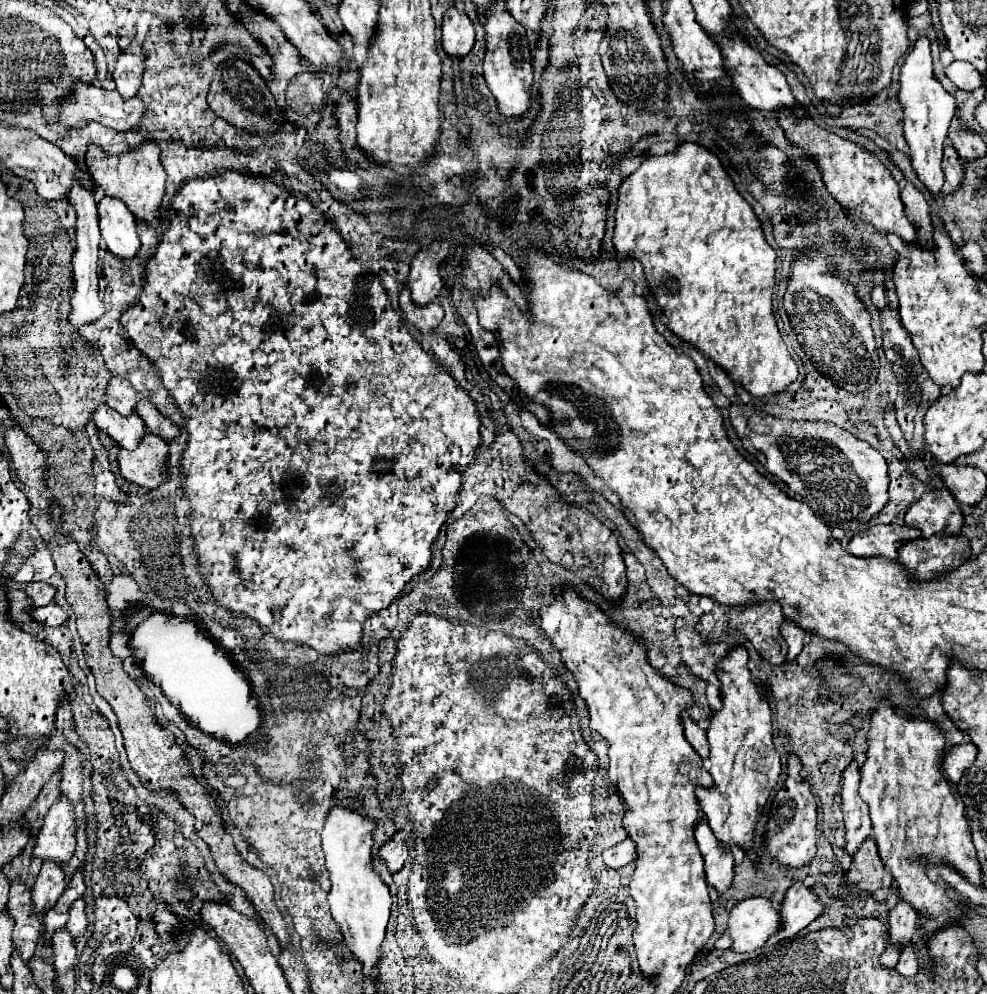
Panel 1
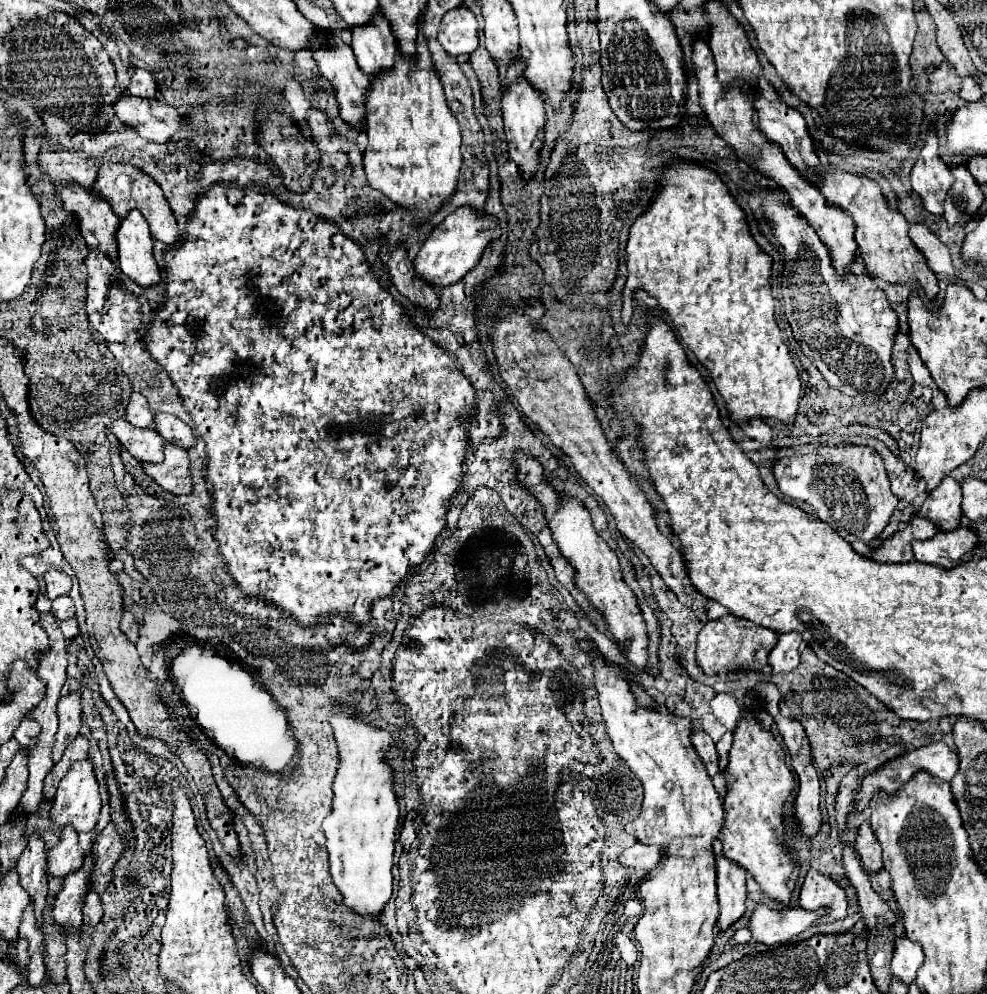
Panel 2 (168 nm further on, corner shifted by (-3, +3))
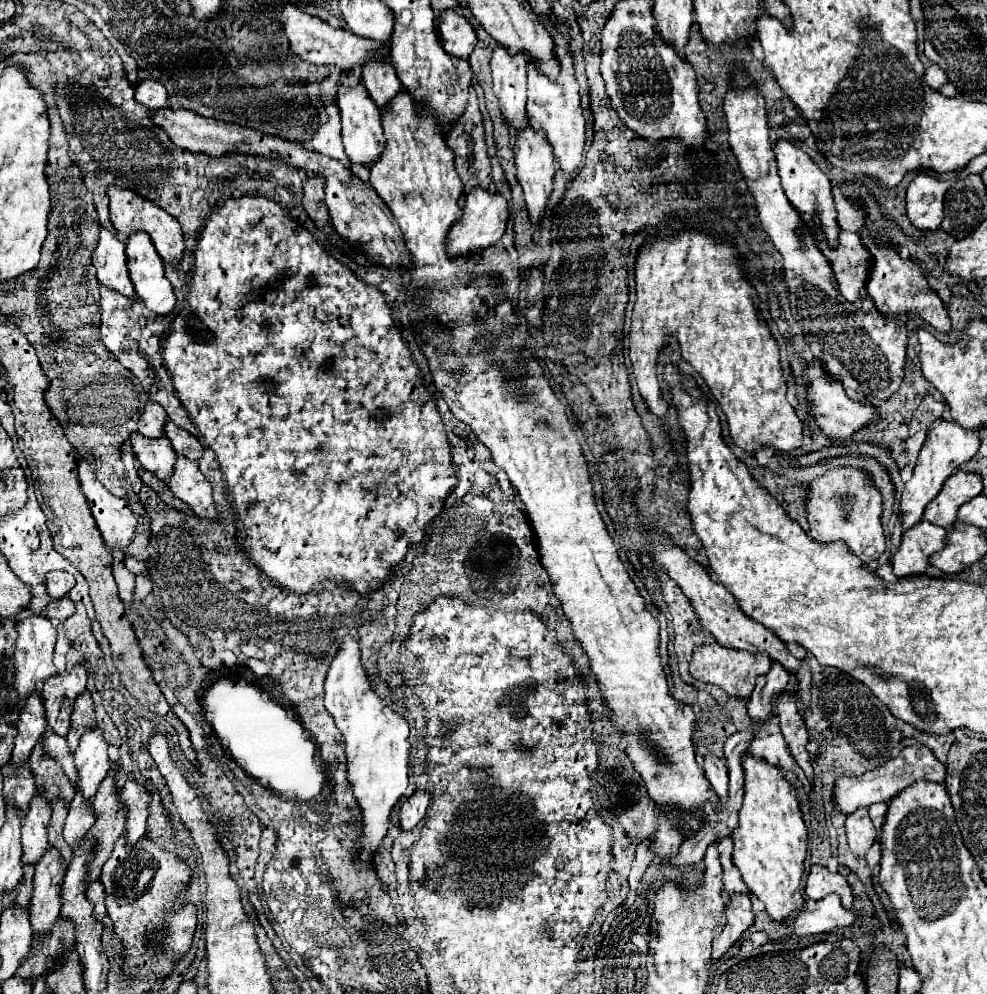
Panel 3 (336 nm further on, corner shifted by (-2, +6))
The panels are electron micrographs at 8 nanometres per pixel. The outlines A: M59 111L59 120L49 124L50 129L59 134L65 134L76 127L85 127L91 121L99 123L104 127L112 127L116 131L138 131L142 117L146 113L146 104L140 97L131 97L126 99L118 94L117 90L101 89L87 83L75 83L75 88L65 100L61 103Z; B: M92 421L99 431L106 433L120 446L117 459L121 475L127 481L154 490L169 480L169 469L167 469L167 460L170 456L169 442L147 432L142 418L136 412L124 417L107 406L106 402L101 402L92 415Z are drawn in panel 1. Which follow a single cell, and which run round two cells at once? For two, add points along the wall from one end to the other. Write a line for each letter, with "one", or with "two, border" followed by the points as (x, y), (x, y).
A: one
B: two, border (147, 432), (141, 437), (136, 447), (132, 449), (120, 448)

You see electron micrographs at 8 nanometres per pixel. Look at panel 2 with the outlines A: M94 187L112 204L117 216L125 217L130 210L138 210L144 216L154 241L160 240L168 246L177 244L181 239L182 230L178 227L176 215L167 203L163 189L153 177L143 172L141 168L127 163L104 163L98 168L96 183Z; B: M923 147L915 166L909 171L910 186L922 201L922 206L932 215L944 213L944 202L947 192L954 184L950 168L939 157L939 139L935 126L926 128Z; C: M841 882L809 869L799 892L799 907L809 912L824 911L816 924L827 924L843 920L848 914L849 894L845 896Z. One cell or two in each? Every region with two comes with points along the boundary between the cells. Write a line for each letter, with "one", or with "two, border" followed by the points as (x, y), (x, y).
A: one
B: one
C: one

